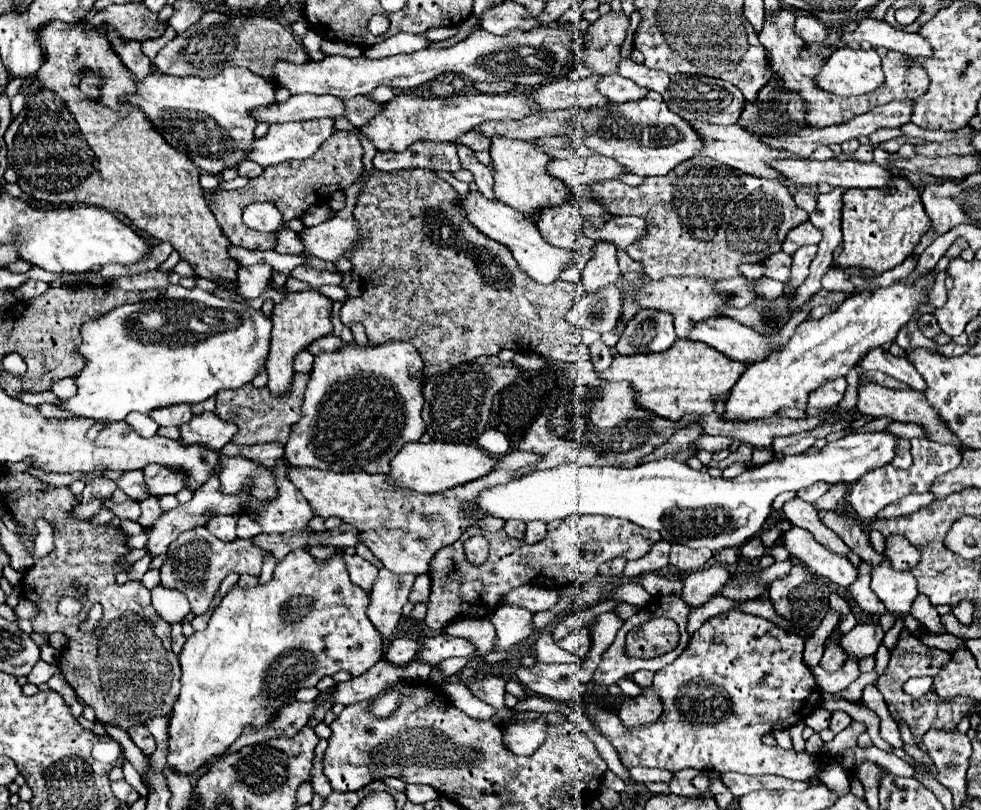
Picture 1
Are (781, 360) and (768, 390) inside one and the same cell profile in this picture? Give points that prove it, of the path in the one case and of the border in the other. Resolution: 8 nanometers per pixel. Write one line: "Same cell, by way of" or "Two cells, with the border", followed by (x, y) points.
Same cell, by way of (780, 382)

